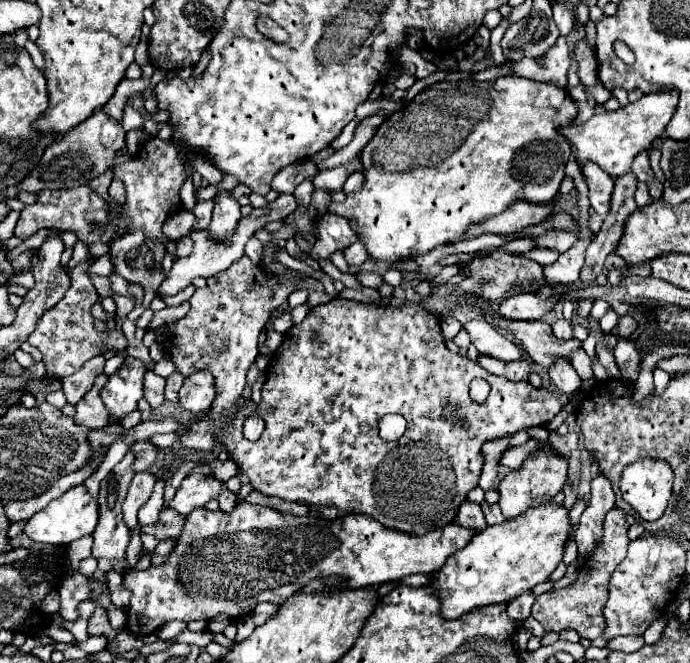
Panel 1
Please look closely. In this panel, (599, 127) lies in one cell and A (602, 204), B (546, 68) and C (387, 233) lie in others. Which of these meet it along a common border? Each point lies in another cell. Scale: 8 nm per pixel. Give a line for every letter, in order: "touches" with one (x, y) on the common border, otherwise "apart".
A: touches (599, 168)
B: apart
C: touches (563, 133)

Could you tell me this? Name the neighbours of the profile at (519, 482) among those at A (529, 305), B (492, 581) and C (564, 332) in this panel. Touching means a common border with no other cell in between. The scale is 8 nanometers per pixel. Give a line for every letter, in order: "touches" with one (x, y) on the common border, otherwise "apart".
A: apart
B: touches (527, 509)
C: apart

